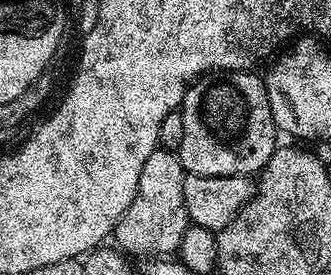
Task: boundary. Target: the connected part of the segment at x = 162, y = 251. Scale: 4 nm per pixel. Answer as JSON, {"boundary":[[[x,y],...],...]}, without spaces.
{"boundary":[[[157,149],[149,153],[141,169],[141,178],[137,180],[137,193],[129,209],[125,209],[123,216],[115,222],[114,242],[128,256],[171,257],[178,252],[181,237],[185,237],[185,229],[189,226],[185,209],[186,176],[176,152]]]}

